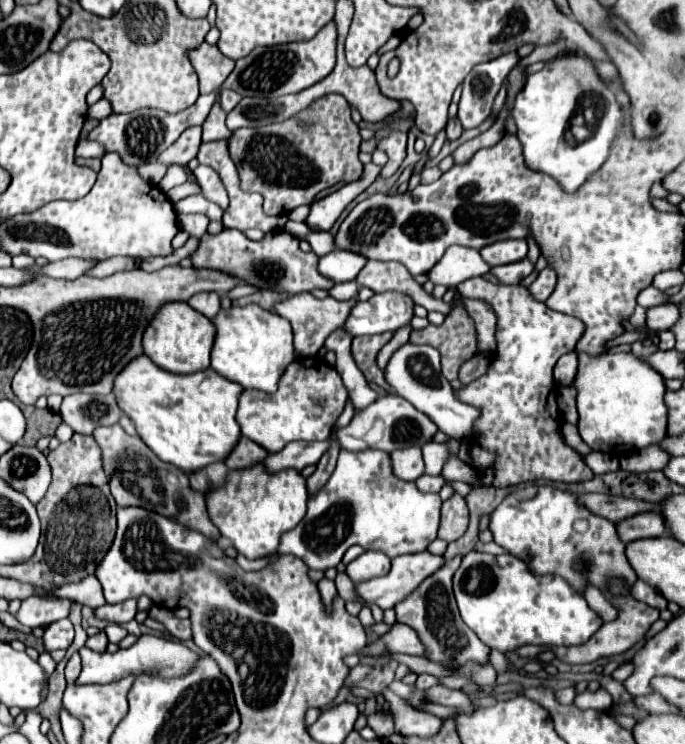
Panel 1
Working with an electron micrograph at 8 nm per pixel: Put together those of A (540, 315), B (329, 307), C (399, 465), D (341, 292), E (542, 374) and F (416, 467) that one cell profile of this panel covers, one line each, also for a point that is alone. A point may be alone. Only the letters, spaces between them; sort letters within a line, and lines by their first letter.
A E
B
C F
D

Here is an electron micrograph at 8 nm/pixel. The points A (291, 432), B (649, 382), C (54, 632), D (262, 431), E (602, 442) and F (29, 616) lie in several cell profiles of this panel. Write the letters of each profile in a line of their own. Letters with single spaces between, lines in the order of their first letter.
A D
B E
C
F

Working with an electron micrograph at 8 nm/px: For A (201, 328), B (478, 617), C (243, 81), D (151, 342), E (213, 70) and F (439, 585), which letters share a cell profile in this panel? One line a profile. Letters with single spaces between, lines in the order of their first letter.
A D
B
C
E
F

